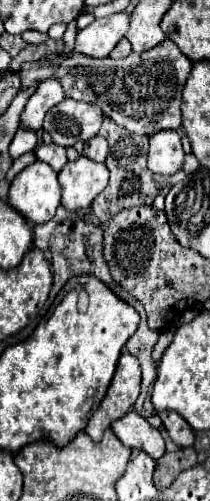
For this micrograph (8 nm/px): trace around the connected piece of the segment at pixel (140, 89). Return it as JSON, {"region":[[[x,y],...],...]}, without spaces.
{"region":[[[170,39],[162,41],[148,53],[130,53],[126,59],[92,59],[80,53],[60,55],[50,53],[44,61],[26,63],[20,75],[20,91],[30,85],[40,85],[44,79],[60,79],[64,87],[64,95],[76,101],[98,103],[102,113],[110,117],[116,125],[124,127],[136,135],[154,135],[162,129],[180,129],[180,103],[182,103],[182,87],[192,69],[192,61],[178,51],[176,43]]]}

